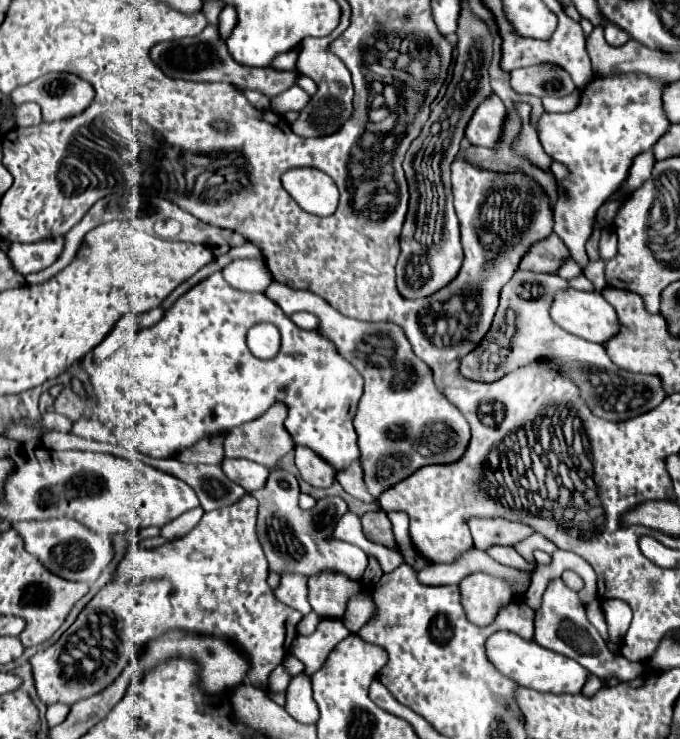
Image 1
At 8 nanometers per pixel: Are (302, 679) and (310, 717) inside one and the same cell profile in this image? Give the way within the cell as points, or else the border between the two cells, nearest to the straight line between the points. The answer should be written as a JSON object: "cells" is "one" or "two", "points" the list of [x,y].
{"cells":"one","points":[[304,698]]}

